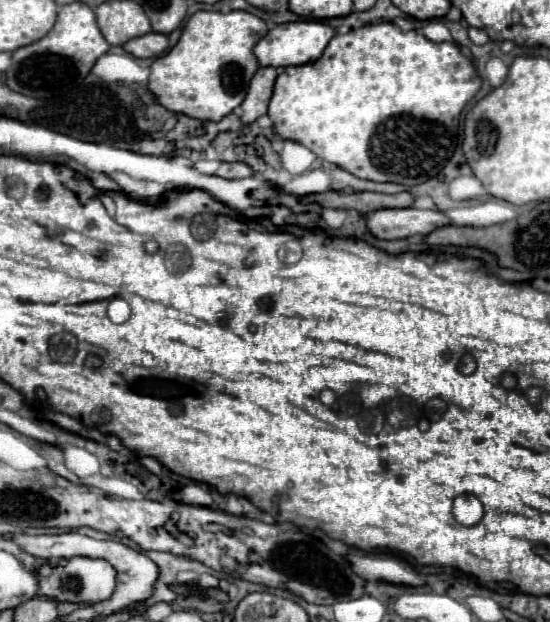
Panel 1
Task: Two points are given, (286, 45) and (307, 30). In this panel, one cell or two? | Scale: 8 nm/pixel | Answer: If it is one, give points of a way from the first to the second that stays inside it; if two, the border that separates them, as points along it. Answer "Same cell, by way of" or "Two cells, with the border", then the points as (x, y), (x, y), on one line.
Same cell, by way of (292, 46)

